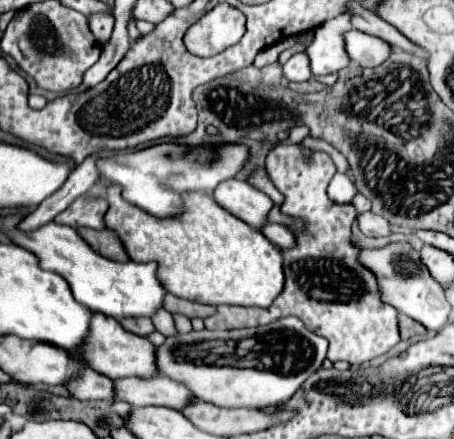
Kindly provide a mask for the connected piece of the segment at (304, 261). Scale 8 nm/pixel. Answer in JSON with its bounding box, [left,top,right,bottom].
[211,145,399,365]

